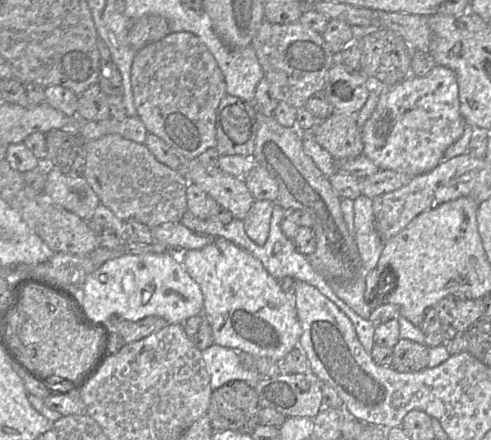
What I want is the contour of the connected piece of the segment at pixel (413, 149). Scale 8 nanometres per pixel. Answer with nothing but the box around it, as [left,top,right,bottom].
[361,65,465,176]

